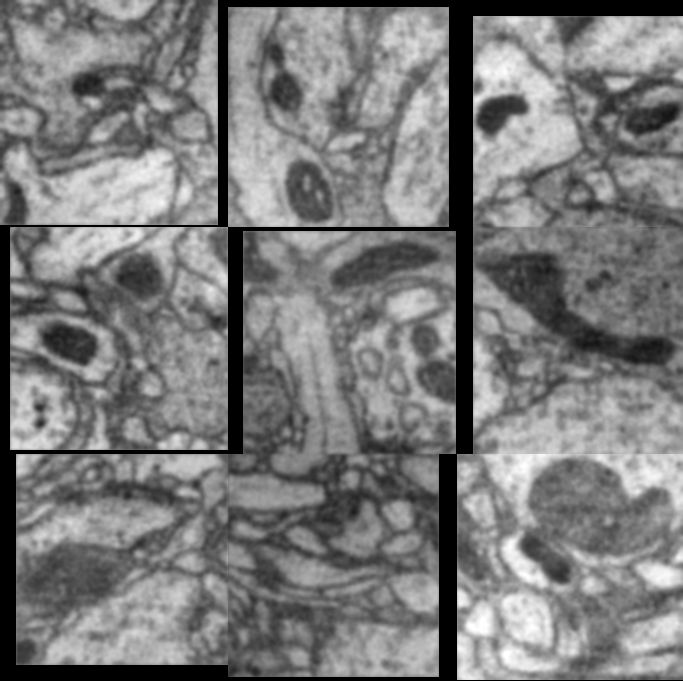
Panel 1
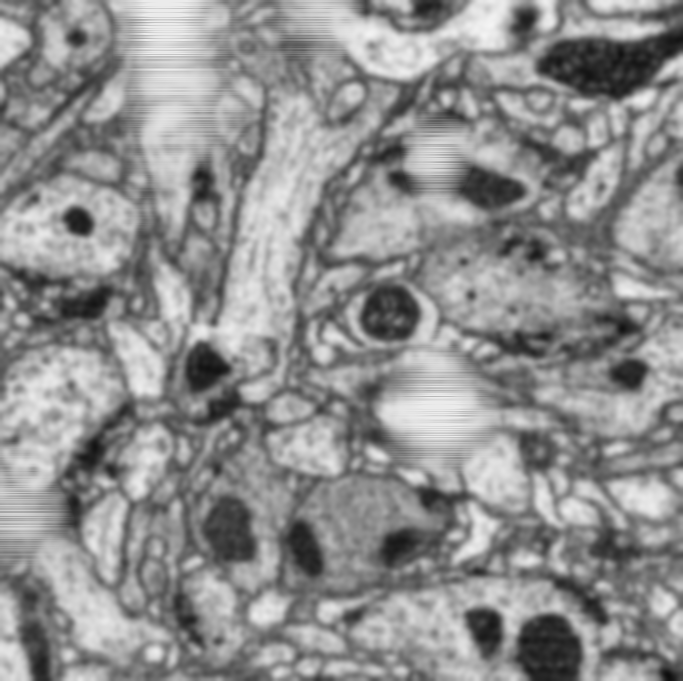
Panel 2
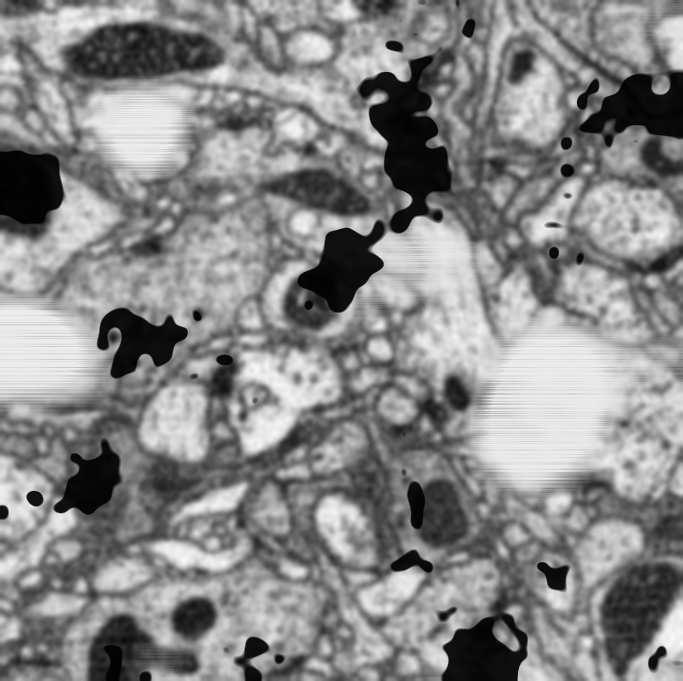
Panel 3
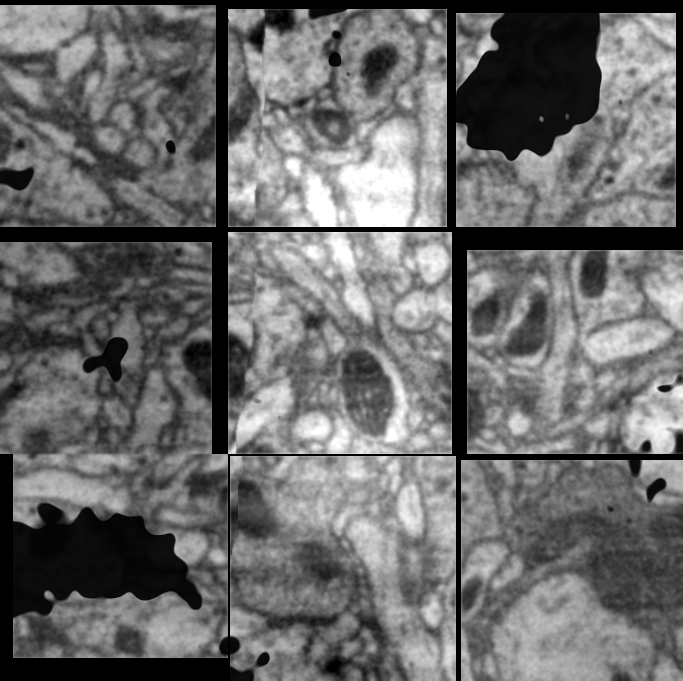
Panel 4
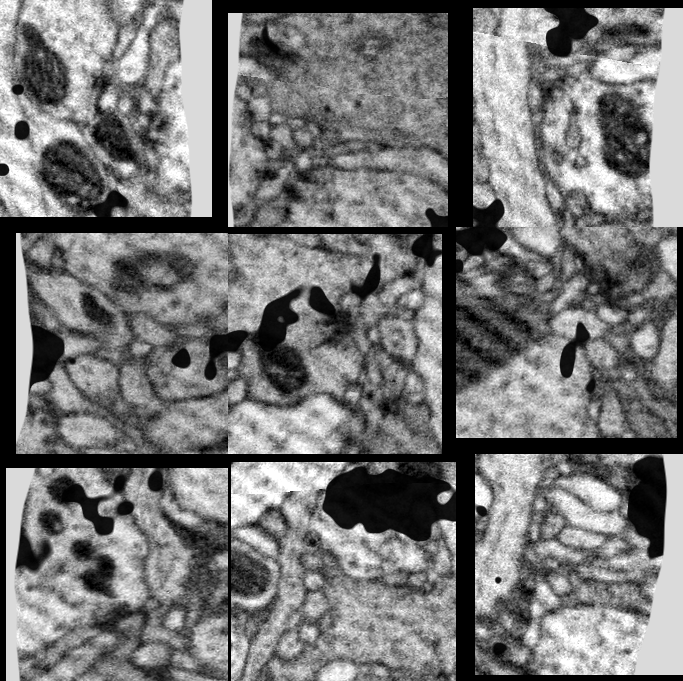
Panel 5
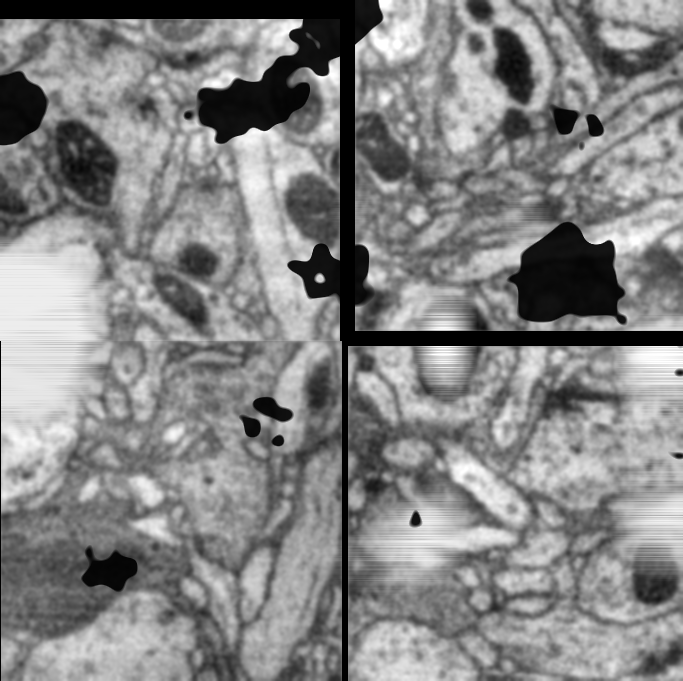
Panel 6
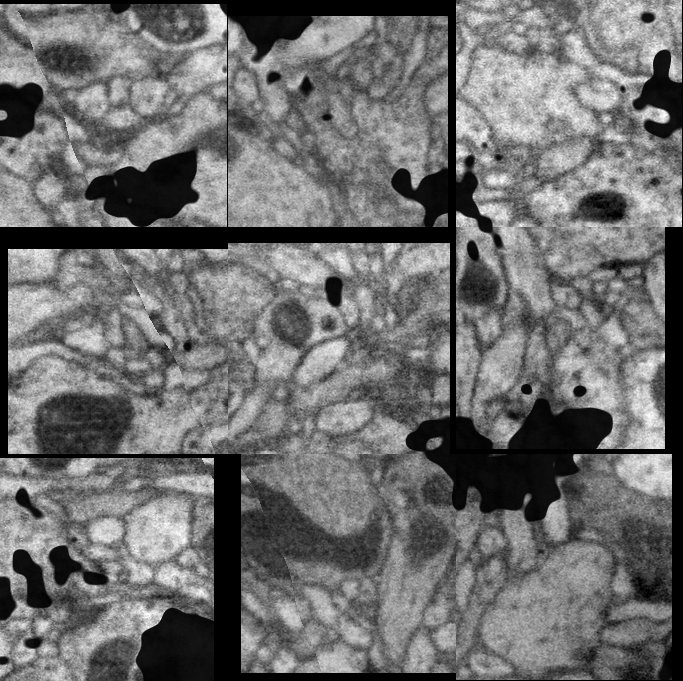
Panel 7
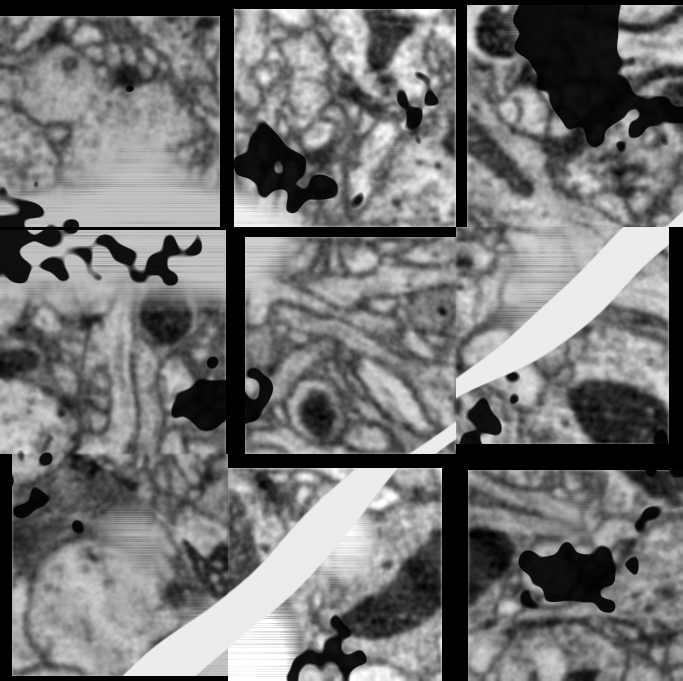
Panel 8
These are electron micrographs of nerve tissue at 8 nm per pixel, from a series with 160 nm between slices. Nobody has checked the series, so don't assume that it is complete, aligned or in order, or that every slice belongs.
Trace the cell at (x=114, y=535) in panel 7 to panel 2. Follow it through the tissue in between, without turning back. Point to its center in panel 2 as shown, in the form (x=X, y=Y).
(x=577, y=513)

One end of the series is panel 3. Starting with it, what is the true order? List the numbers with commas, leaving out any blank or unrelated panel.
3, 2, 7, 8, 4, 6, 5, 1

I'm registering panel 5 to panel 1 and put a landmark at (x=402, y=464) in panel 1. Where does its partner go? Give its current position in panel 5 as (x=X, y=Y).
(x=621, y=459)

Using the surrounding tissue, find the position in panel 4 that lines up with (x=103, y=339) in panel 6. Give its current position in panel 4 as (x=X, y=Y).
(x=589, y=328)

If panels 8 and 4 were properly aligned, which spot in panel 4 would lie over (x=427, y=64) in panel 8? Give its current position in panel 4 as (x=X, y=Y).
(x=248, y=81)

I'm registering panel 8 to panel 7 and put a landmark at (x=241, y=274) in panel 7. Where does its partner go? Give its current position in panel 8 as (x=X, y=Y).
(x=444, y=282)

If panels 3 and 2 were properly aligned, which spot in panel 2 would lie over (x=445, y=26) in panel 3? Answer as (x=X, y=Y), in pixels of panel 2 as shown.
(x=251, y=27)

